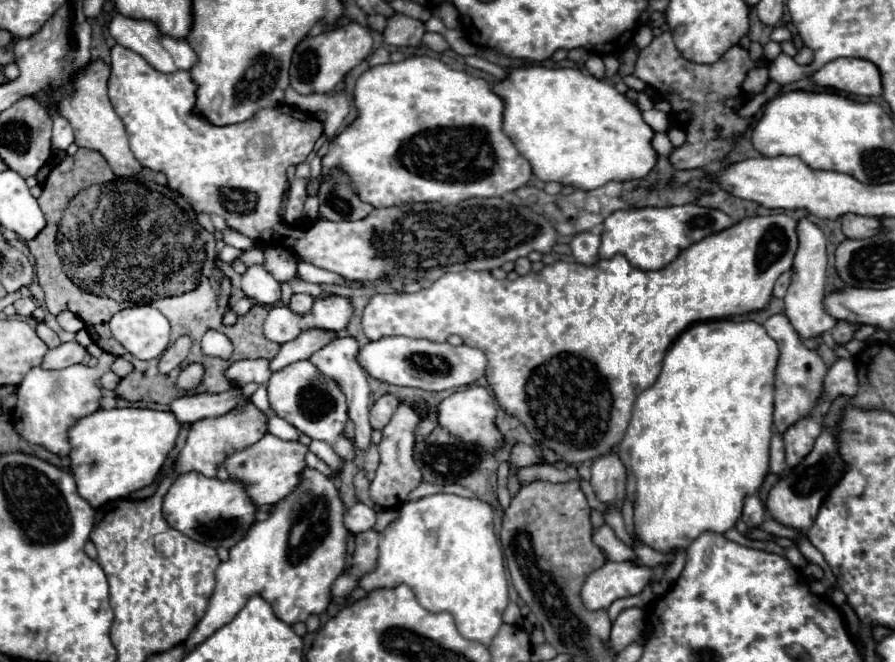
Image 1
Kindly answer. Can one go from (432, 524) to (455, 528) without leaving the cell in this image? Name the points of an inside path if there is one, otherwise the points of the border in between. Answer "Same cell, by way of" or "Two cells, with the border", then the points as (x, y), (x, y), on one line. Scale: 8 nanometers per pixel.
Same cell, by way of (448, 509), (453, 530)

